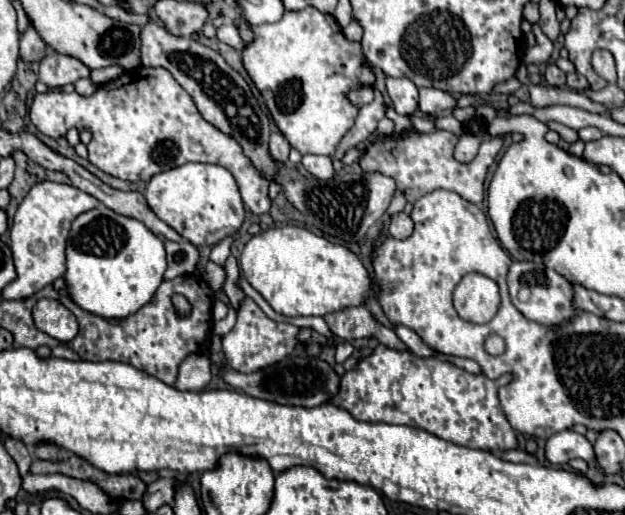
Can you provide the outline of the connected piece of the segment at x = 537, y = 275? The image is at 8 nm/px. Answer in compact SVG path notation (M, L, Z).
M513 262L507 274L507 286L511 294L511 302L515 308L527 318L541 326L559 326L579 314L577 306L573 304L575 298L575 286L565 276L557 274L551 268L545 268L543 264L535 262Z

